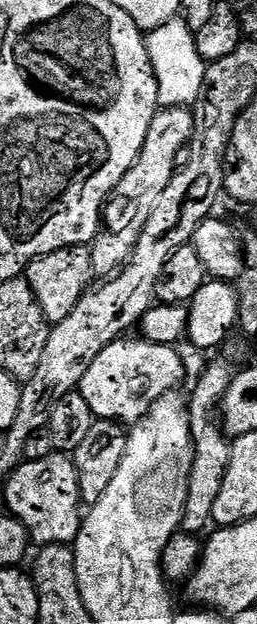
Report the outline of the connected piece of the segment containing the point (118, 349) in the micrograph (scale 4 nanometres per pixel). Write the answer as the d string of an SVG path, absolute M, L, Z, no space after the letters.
M120 339L105 346L88 367L79 386L87 407L91 407L94 418L102 421L136 423L142 421L151 407L168 393L178 388L185 365L172 345L160 345L154 341Z

